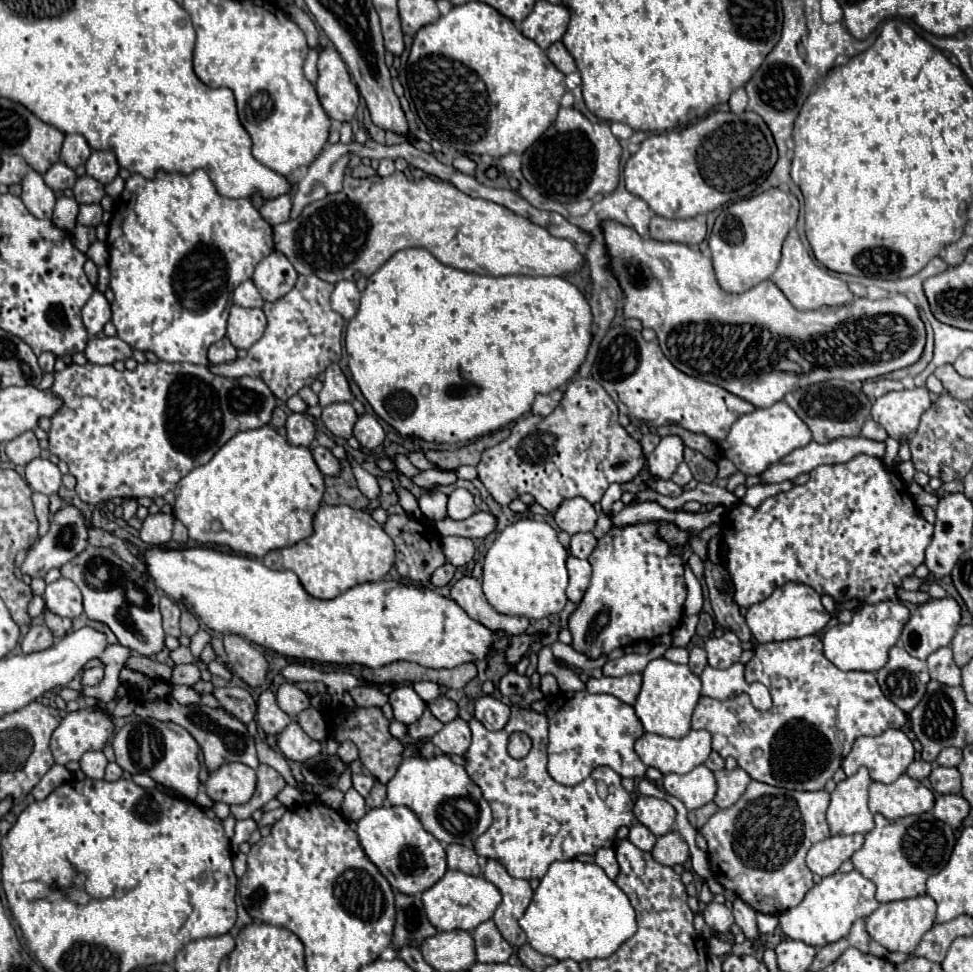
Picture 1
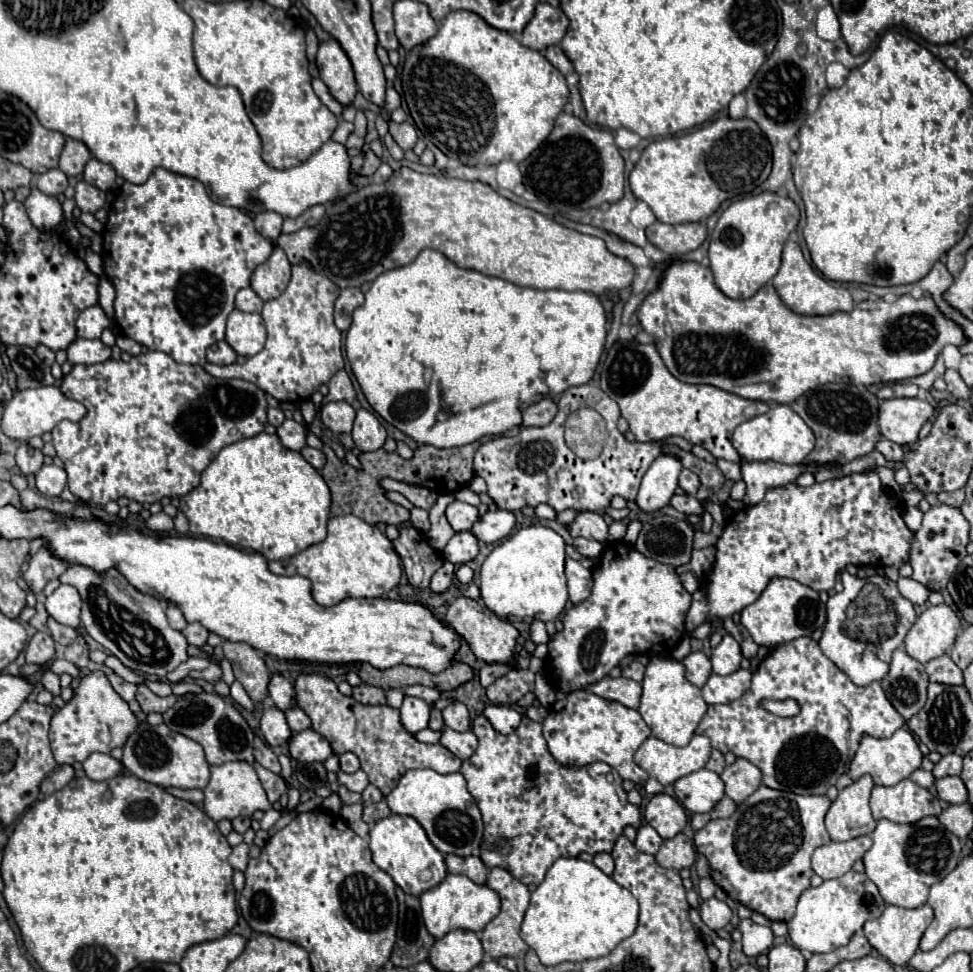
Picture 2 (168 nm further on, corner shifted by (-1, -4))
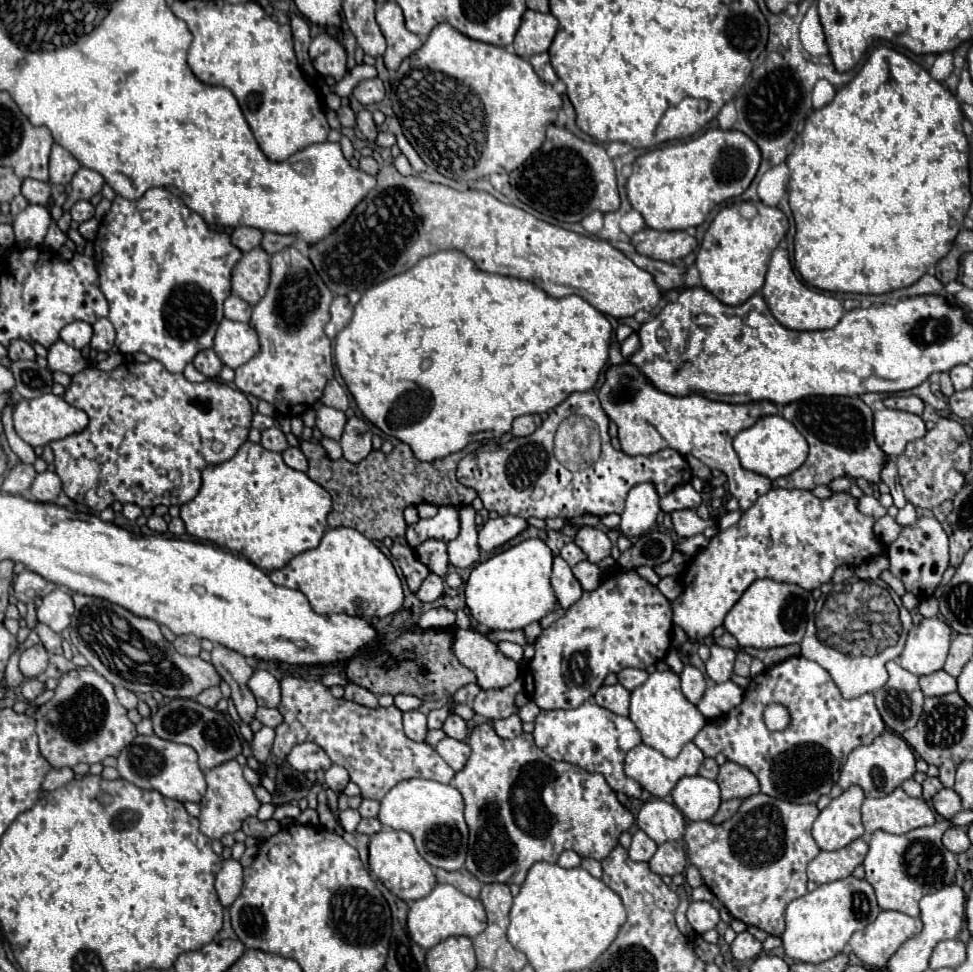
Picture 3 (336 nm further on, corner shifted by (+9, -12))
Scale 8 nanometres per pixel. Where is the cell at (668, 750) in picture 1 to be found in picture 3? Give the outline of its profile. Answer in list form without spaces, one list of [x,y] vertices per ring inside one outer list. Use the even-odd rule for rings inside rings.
[[[687,743],[687,745],[683,747],[683,751],[679,753],[679,757],[675,757],[675,759],[663,757],[663,755],[661,755],[659,751],[655,751],[653,747],[637,745],[637,747],[633,747],[633,749],[627,753],[627,759],[625,759],[625,775],[631,777],[631,779],[635,779],[643,789],[647,789],[649,793],[653,793],[655,797],[663,799],[663,797],[667,797],[667,795],[673,791],[673,787],[677,785],[677,781],[679,781],[681,777],[697,775],[697,771],[699,771],[699,767],[701,767],[703,761],[705,761],[703,751],[701,751],[695,743]]]

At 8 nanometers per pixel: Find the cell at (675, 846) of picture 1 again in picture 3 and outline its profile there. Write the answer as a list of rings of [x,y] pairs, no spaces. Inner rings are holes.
[[[667,841],[657,847],[657,853],[649,861],[649,867],[657,875],[677,875],[683,873],[687,867],[685,849],[679,841]]]

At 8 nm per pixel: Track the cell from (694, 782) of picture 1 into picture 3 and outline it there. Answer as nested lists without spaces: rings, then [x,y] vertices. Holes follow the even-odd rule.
[[[701,775],[683,777],[675,785],[671,797],[673,803],[691,821],[709,821],[717,813],[717,807],[721,805],[719,785]]]

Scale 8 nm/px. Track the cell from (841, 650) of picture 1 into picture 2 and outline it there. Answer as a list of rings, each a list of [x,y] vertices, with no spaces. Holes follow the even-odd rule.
[[[847,571],[841,575],[841,583],[843,583],[843,591],[833,593],[826,603],[827,618],[825,627],[823,627],[823,637],[819,641],[821,651],[843,671],[849,675],[849,679],[855,685],[869,685],[873,681],[881,681],[887,671],[889,671],[889,663],[891,663],[891,653],[903,645],[903,639],[909,631],[909,627],[915,623],[917,613],[913,609],[913,603],[907,601],[905,597],[901,597],[901,593],[897,591],[897,585],[887,579],[887,577],[875,577],[875,583],[871,585],[867,583],[861,589],[861,581],[857,577],[851,577]],[[861,589],[859,597],[857,591]],[[857,597],[857,599],[855,599]],[[883,597],[887,599],[883,599]],[[855,599],[855,601],[853,601]],[[851,603],[851,605],[849,605]],[[845,609],[847,609],[847,619],[845,619]],[[895,611],[897,617],[895,617]],[[845,621],[845,623],[843,623]],[[899,621],[899,625],[897,625]],[[843,625],[843,627],[841,627]],[[895,633],[895,635],[893,635]],[[845,637],[853,637],[851,643],[843,643]],[[861,639],[861,641],[859,641]]]

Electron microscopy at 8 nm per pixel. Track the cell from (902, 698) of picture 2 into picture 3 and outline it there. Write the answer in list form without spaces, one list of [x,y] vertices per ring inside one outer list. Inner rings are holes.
[[[889,661],[887,671],[889,681],[873,695],[883,723],[901,735],[903,731],[917,725],[925,697],[919,689],[919,677],[905,671],[897,661]]]

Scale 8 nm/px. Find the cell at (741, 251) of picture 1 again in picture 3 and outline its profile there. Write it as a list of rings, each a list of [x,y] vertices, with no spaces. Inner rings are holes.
[[[761,201],[755,207],[757,215],[751,221],[741,217],[735,205],[723,207],[709,225],[697,253],[695,265],[701,275],[701,285],[725,305],[741,305],[763,287],[769,257],[787,233],[787,217],[779,207],[769,207]]]

